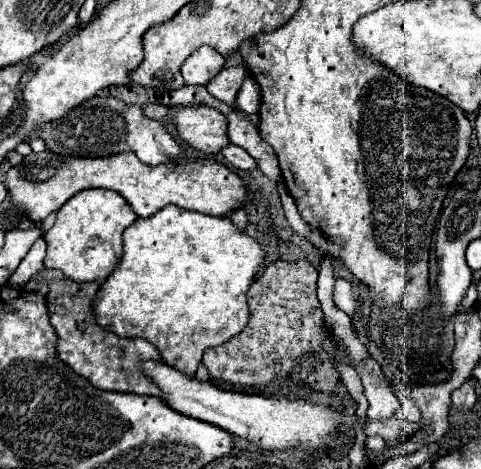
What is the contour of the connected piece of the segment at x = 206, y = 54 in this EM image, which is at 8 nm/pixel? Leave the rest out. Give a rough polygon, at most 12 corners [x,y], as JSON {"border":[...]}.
{"border":[[210,46],[182,64],[186,84],[208,84],[226,64]]}

